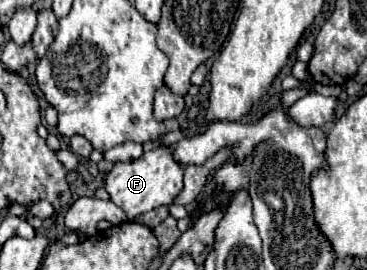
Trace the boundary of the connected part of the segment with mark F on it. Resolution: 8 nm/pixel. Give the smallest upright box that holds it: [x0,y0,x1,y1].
[105,145,183,219]

